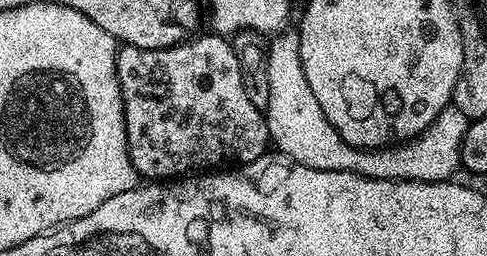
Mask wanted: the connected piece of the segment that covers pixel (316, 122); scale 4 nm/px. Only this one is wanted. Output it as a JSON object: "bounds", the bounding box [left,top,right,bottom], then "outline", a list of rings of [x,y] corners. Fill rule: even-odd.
{"bounds":[265,30,469,182],"outline":[[[284,30],[270,41],[268,47],[269,67],[269,106],[265,109],[267,135],[270,143],[275,144],[287,159],[313,170],[333,170],[334,172],[352,172],[374,180],[420,180],[437,182],[451,180],[455,171],[460,171],[461,142],[469,123],[465,114],[453,106],[447,107],[438,118],[414,140],[396,143],[386,148],[354,148],[349,146],[337,134],[337,130],[325,118],[325,110],[317,102],[309,82],[305,79],[305,70],[301,70],[301,50],[299,33]]]}

